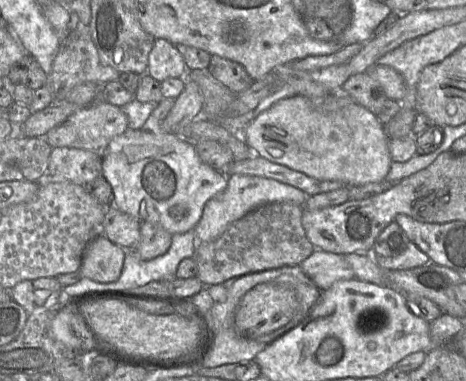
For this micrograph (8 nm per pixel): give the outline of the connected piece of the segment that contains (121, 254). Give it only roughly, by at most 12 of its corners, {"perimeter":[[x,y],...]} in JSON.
{"perimeter":[[104,234],[86,247],[83,277],[112,283],[126,250]]}

